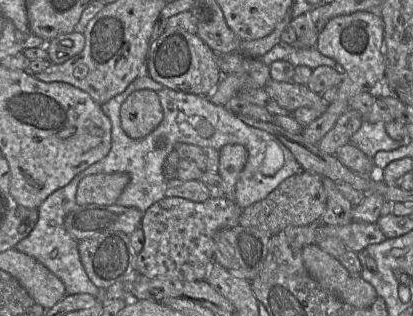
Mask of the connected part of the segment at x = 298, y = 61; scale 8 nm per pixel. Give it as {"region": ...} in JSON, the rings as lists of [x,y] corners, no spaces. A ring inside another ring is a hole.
{"region":[[[277,44],[270,51],[261,57],[261,60],[269,66],[277,60],[284,60],[296,66],[308,66],[315,69],[319,66],[334,68],[339,74],[344,73],[343,67],[333,59],[322,55],[316,47],[299,48],[289,44]]]}

